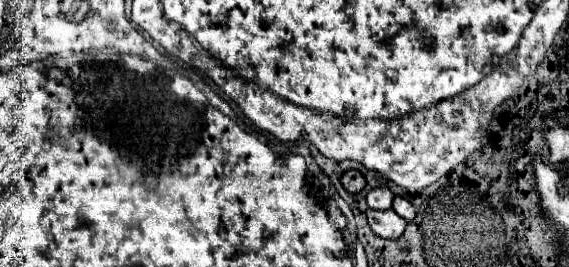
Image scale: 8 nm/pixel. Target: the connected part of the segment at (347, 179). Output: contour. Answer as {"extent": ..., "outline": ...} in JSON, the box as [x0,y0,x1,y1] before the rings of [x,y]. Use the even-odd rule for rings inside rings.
{"extent":[341,170,365,194],"outline":[[[347,170],[347,172],[341,176],[341,184],[343,184],[343,188],[345,188],[347,192],[357,194],[357,192],[363,190],[365,178],[363,178],[363,174],[357,172],[357,170]]]}

